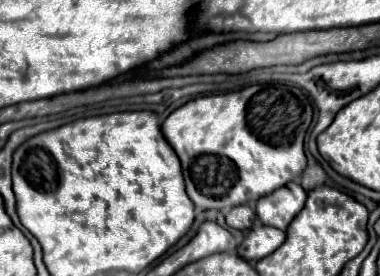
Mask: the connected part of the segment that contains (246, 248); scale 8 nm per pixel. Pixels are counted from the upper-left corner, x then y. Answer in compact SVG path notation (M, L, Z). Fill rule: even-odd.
M254 226L244 242L238 246L238 254L244 260L262 260L264 256L272 254L282 242L286 234L272 226Z

